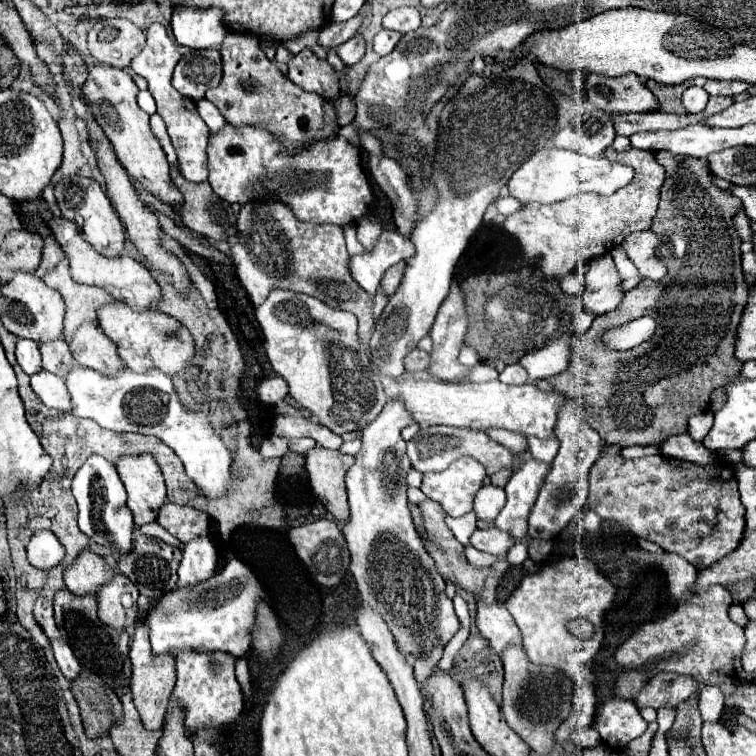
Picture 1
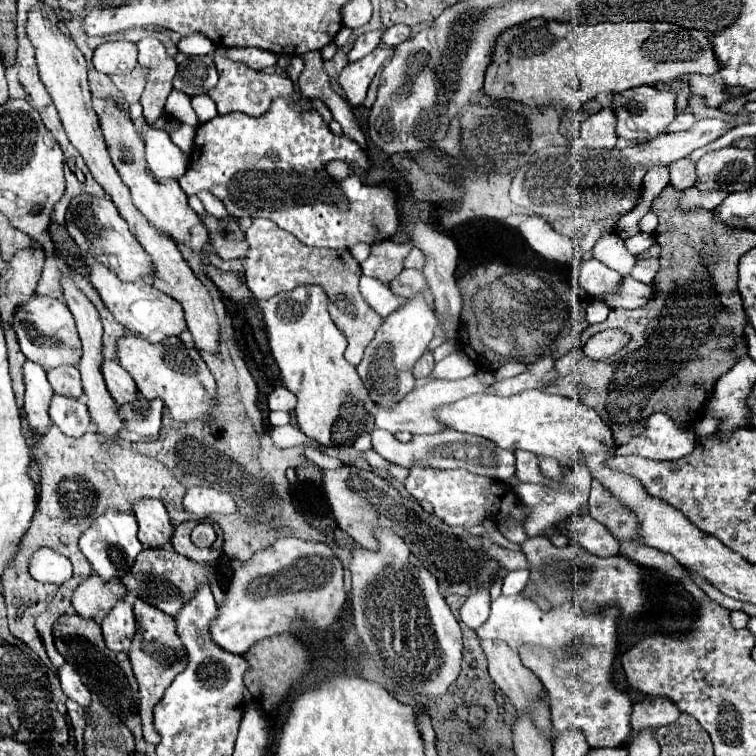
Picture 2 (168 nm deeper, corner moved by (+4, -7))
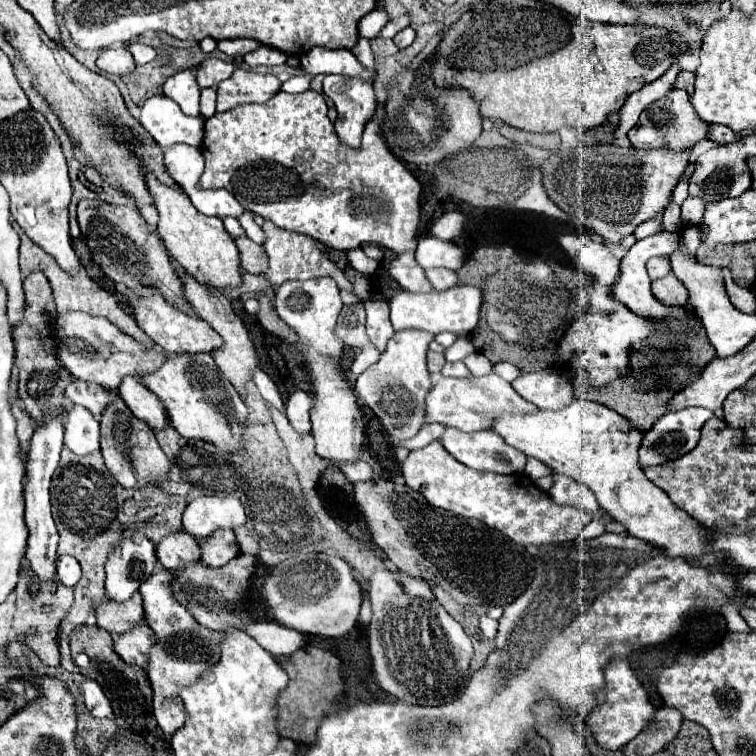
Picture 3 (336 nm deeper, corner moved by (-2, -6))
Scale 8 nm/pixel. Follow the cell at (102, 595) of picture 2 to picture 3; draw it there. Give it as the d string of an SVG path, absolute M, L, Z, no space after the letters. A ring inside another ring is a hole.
M138 591L126 603L114 603L112 599L104 599L94 607L94 613L98 627L106 629L108 633L124 633L132 625L144 621L144 609Z

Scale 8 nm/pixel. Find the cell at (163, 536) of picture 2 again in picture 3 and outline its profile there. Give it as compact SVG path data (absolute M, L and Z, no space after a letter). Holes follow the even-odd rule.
M172 531L156 545L156 557L158 561L170 569L176 571L192 561L200 559L198 543L192 535L186 535L186 531Z

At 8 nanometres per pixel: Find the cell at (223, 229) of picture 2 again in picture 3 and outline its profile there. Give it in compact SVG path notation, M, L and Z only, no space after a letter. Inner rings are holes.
M238 237L234 239L238 251L240 251L240 265L242 269L246 269L248 273L264 273L266 265L268 265L268 257L262 245L250 241L248 237Z

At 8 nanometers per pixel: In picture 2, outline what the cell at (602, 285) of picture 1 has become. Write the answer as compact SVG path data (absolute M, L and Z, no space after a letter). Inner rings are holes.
M628 276L620 286L620 296L616 296L616 300L608 304L608 308L640 308L654 296L656 296L656 288L652 284L642 284L632 276Z

